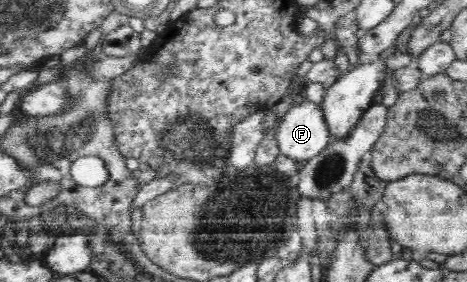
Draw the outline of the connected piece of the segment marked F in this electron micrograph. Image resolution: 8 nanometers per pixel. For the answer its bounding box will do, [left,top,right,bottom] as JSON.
[277,100,331,164]

